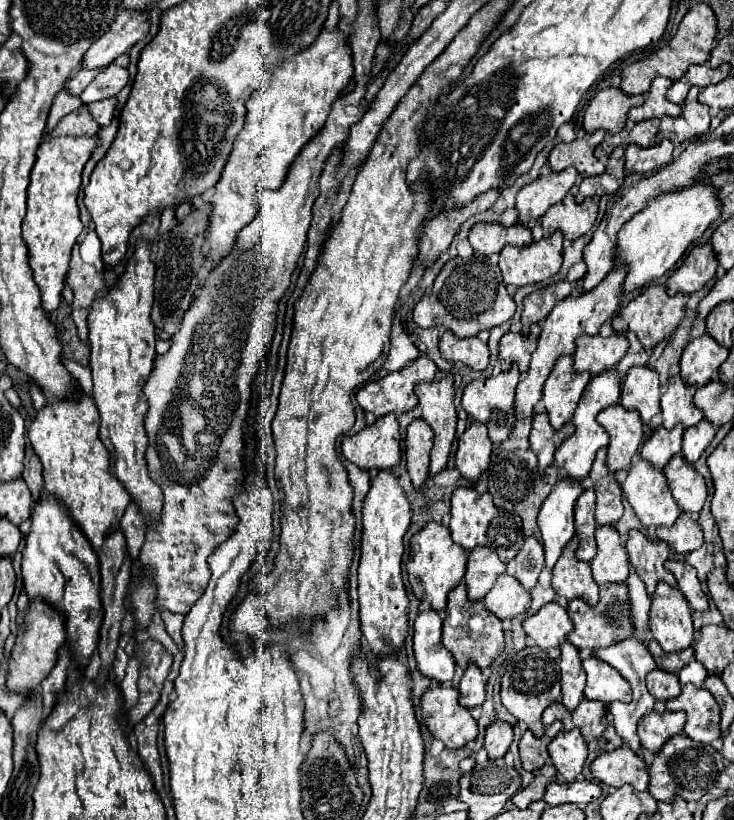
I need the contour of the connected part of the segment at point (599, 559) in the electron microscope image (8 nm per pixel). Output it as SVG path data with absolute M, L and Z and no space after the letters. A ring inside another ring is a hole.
M611 525L597 527L595 541L597 541L597 555L591 561L595 583L597 585L603 585L605 581L625 583L629 575L629 555L615 527Z

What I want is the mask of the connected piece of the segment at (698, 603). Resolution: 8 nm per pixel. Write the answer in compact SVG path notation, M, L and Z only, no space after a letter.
M669 559L669 561L665 561L665 569L673 573L673 577L677 579L679 591L685 595L685 599L693 611L709 609L709 601L707 601L701 581L697 579L697 571L687 561L671 561Z

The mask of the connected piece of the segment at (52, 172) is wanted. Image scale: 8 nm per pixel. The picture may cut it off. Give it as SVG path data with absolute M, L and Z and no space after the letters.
M55 137L43 141L37 149L37 159L31 169L31 183L27 187L23 241L29 251L29 267L33 271L33 279L41 289L41 307L45 313L55 311L61 303L61 289L69 269L71 249L83 231L77 207L77 191L81 185L81 171L85 161L91 157L95 147L97 137Z

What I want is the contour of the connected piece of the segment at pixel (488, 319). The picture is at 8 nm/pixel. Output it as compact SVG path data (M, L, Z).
M455 257L445 263L439 271L431 293L427 293L413 309L413 321L419 327L435 327L443 325L453 331L459 339L467 339L477 335L483 329L493 329L505 321L509 321L515 313L515 301L505 291L505 283L501 281L501 273L495 259L487 257L471 257L461 259Z

